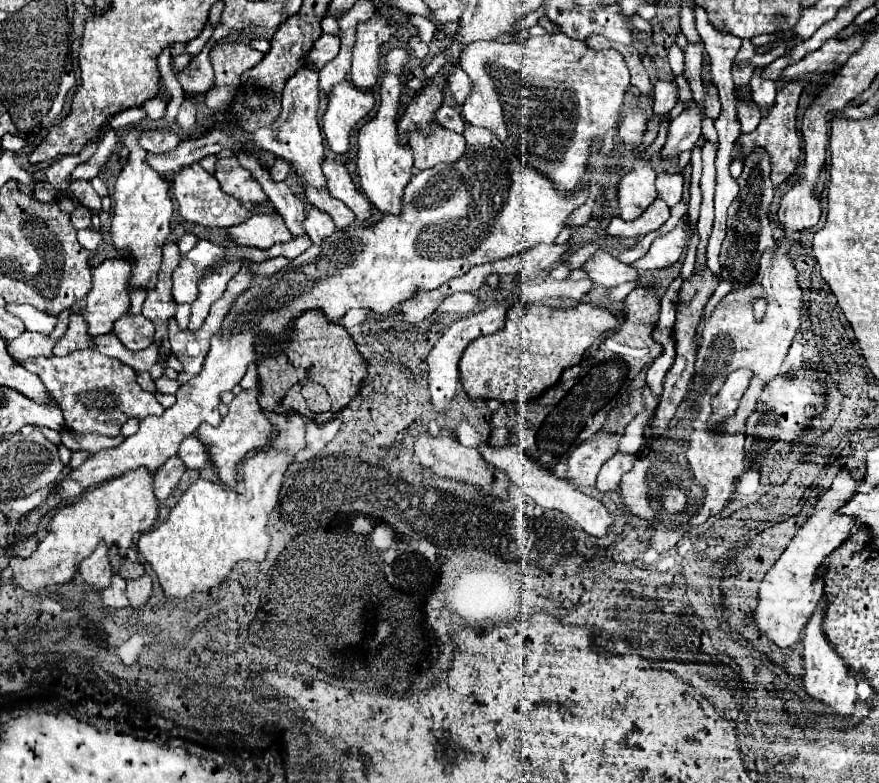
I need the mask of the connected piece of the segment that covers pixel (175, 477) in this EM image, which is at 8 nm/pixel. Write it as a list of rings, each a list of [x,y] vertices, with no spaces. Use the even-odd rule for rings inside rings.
[[[177,455],[169,457],[165,465],[161,465],[157,471],[155,471],[155,495],[159,501],[165,501],[169,497],[169,493],[175,489],[175,485],[179,483],[181,475],[185,473],[185,463],[183,461],[177,461]]]

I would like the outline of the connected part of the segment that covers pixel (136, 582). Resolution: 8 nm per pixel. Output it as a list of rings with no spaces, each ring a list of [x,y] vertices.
[[[141,575],[137,579],[127,579],[127,599],[131,607],[141,607],[151,595],[151,577]]]

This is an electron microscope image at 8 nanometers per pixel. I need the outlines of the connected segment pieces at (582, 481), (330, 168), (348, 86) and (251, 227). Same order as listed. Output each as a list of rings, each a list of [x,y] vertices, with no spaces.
[[[619,427],[617,433],[601,433],[597,439],[587,439],[577,445],[569,457],[569,469],[565,473],[565,479],[581,487],[595,487],[601,465],[617,451],[623,433],[625,429]]]
[[[323,159],[321,163],[323,175],[327,177],[327,189],[333,197],[341,199],[355,215],[359,221],[369,219],[371,215],[371,205],[369,201],[355,189],[351,175],[345,167],[343,161],[335,161],[335,159]]]
[[[349,79],[333,85],[323,115],[323,133],[329,147],[335,153],[345,153],[349,145],[349,133],[357,121],[361,121],[375,105],[371,91],[355,87]]]
[[[277,213],[255,215],[235,227],[229,227],[229,235],[241,247],[261,247],[261,249],[269,249],[273,243],[293,239],[283,217]]]

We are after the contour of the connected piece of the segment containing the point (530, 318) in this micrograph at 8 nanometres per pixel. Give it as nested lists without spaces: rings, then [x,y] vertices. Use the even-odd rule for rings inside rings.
[[[577,303],[573,307],[549,307],[549,305],[523,305],[517,313],[517,309],[509,309],[505,327],[493,335],[477,337],[463,353],[459,361],[461,371],[461,383],[465,393],[471,399],[499,399],[499,401],[517,401],[527,403],[535,399],[545,389],[553,387],[561,371],[567,367],[577,365],[583,359],[583,353],[607,331],[615,329],[619,323],[617,315],[601,305],[591,303]]]

